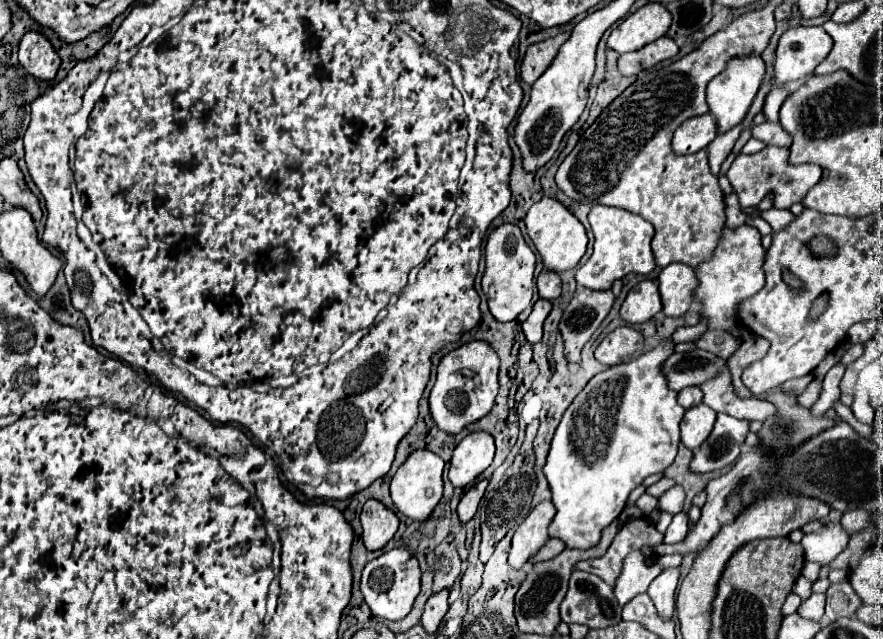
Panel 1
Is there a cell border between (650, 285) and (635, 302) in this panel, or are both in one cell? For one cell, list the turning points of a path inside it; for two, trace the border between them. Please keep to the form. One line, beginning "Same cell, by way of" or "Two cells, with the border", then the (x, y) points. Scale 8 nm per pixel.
Same cell, by way of (639, 301)

